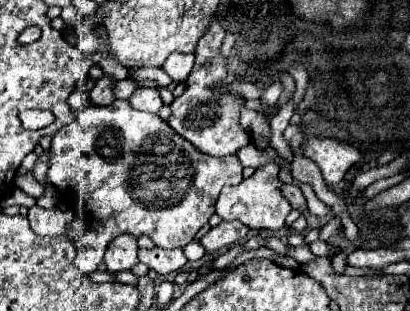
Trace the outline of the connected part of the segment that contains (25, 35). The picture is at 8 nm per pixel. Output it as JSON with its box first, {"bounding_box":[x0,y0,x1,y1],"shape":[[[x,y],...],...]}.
{"bounding_box":[18,26,41,44],"shape":[[[37,26],[27,27],[18,37],[18,42],[21,44],[30,44],[39,39],[41,30]]]}

